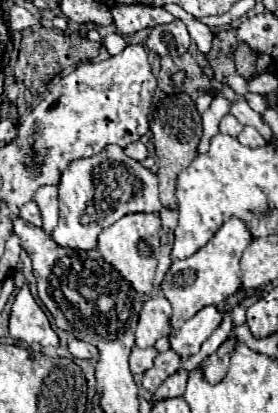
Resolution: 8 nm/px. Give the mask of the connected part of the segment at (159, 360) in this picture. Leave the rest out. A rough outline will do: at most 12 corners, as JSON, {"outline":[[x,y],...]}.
{"outline":[[172,350],[158,354],[142,386],[150,392],[180,368]]}

